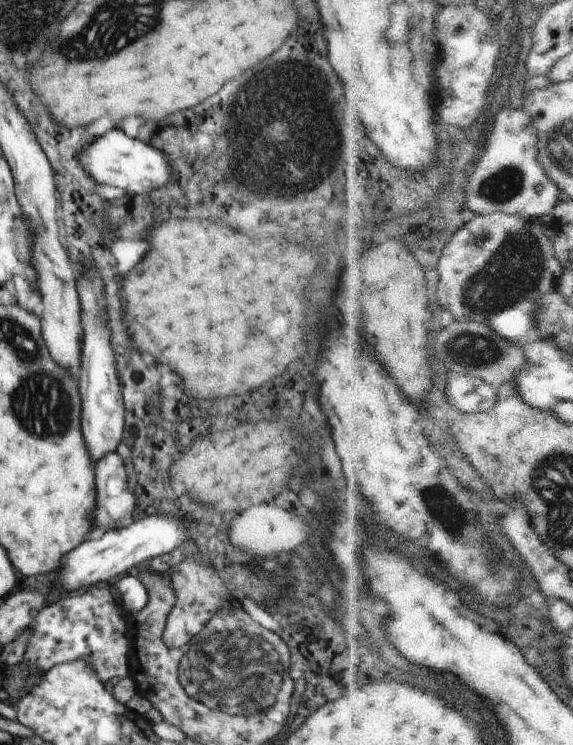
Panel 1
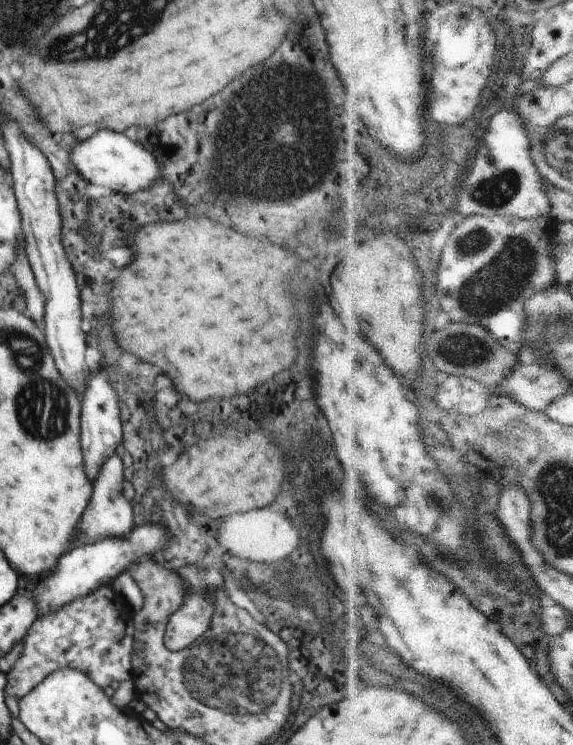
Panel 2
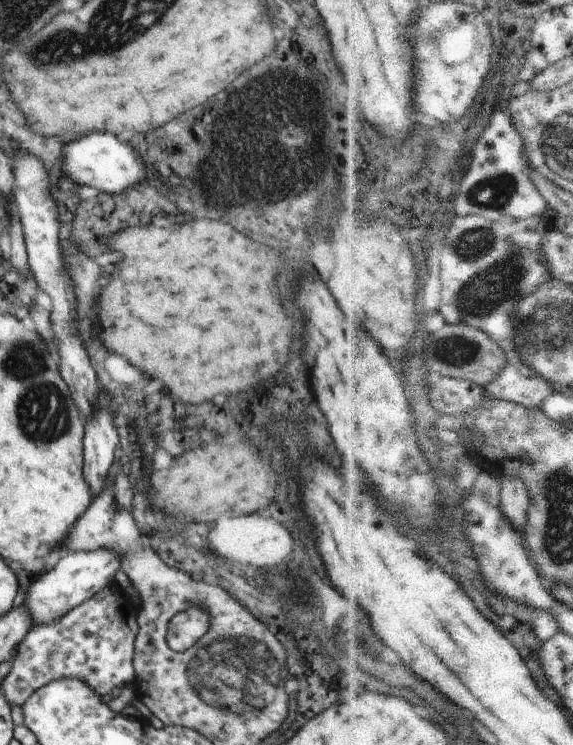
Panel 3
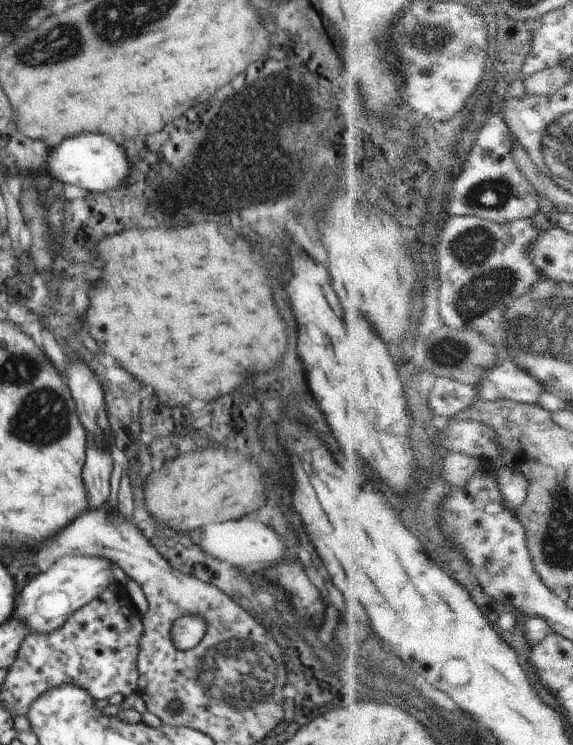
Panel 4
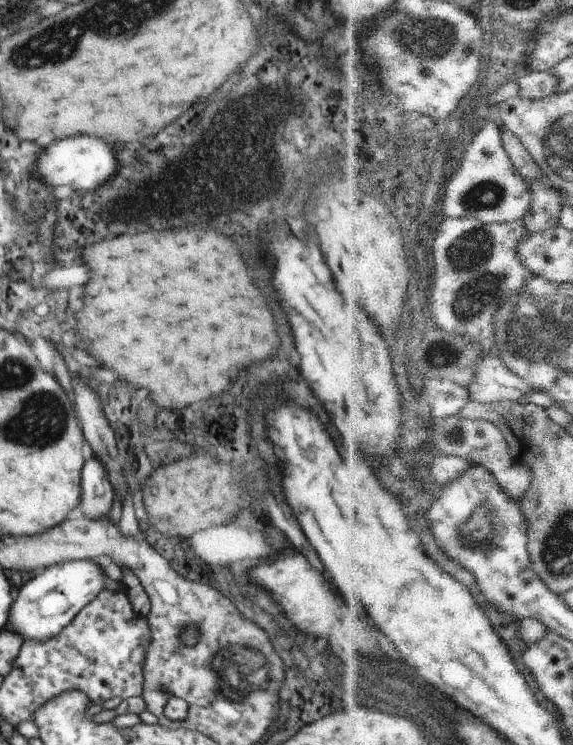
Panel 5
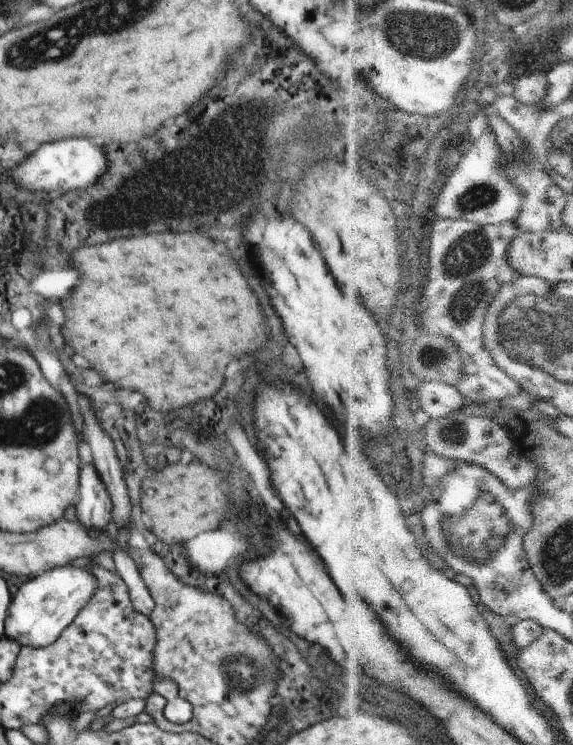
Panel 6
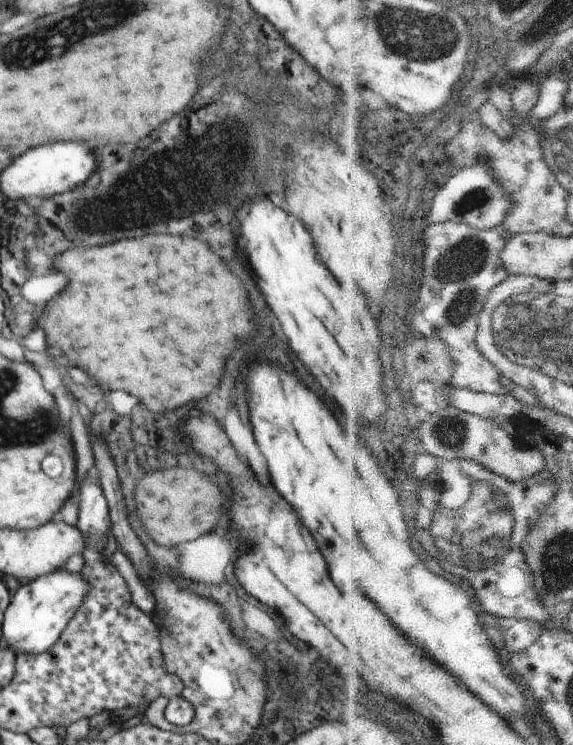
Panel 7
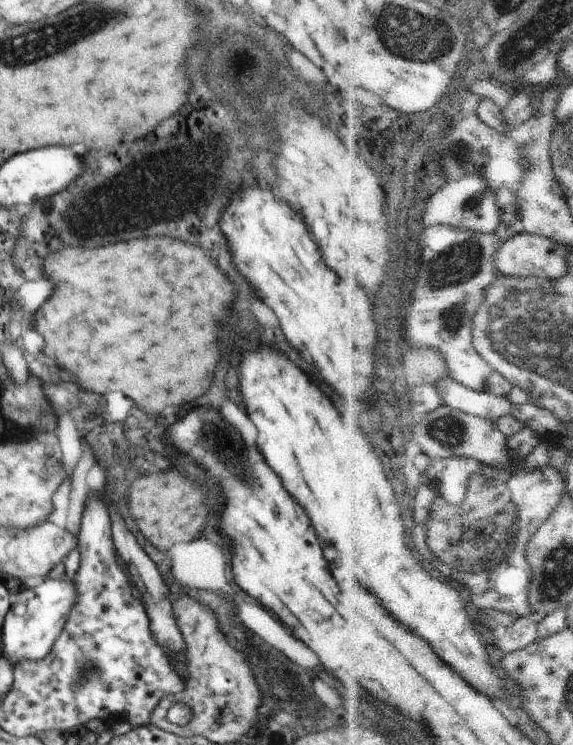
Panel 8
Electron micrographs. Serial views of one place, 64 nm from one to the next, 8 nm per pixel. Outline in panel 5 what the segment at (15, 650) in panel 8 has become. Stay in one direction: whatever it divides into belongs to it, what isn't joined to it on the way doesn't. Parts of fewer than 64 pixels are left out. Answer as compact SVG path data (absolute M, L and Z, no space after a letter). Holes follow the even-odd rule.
M90 559L67 561L28 575L30 580L26 578L25 585L15 591L6 629L18 633L23 640L46 641L57 636L105 588L105 576Z

